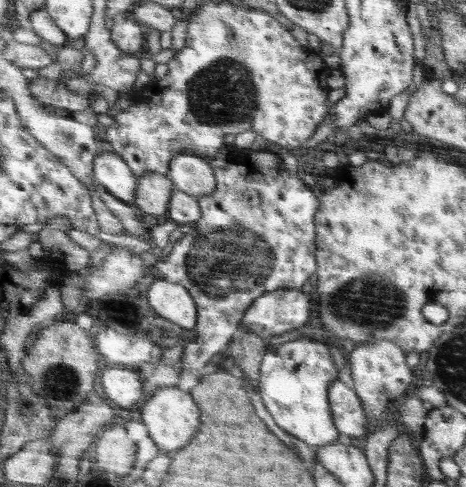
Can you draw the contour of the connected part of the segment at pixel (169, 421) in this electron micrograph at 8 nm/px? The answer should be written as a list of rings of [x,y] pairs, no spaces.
[[[176,386],[163,387],[155,391],[155,395],[149,401],[145,401],[141,413],[143,413],[141,420],[147,427],[149,437],[153,438],[161,451],[175,451],[175,449],[185,447],[201,425],[201,419],[199,419],[201,411],[197,409],[193,397],[187,391],[177,389]]]

